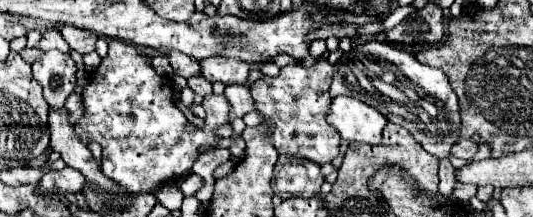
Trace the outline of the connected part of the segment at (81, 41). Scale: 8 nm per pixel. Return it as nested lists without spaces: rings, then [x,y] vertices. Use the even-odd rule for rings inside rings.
[[[56,24],[56,30],[62,34],[62,38],[70,44],[72,50],[76,50],[78,54],[88,54],[94,50],[94,44],[100,36],[94,36],[92,30],[84,30],[78,28],[74,24]]]

